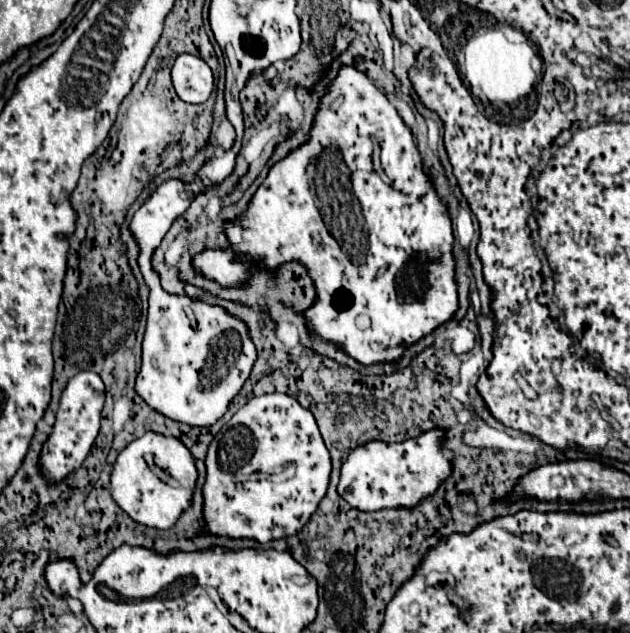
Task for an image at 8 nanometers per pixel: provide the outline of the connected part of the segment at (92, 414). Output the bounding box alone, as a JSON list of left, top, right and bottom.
[38,371,104,481]

